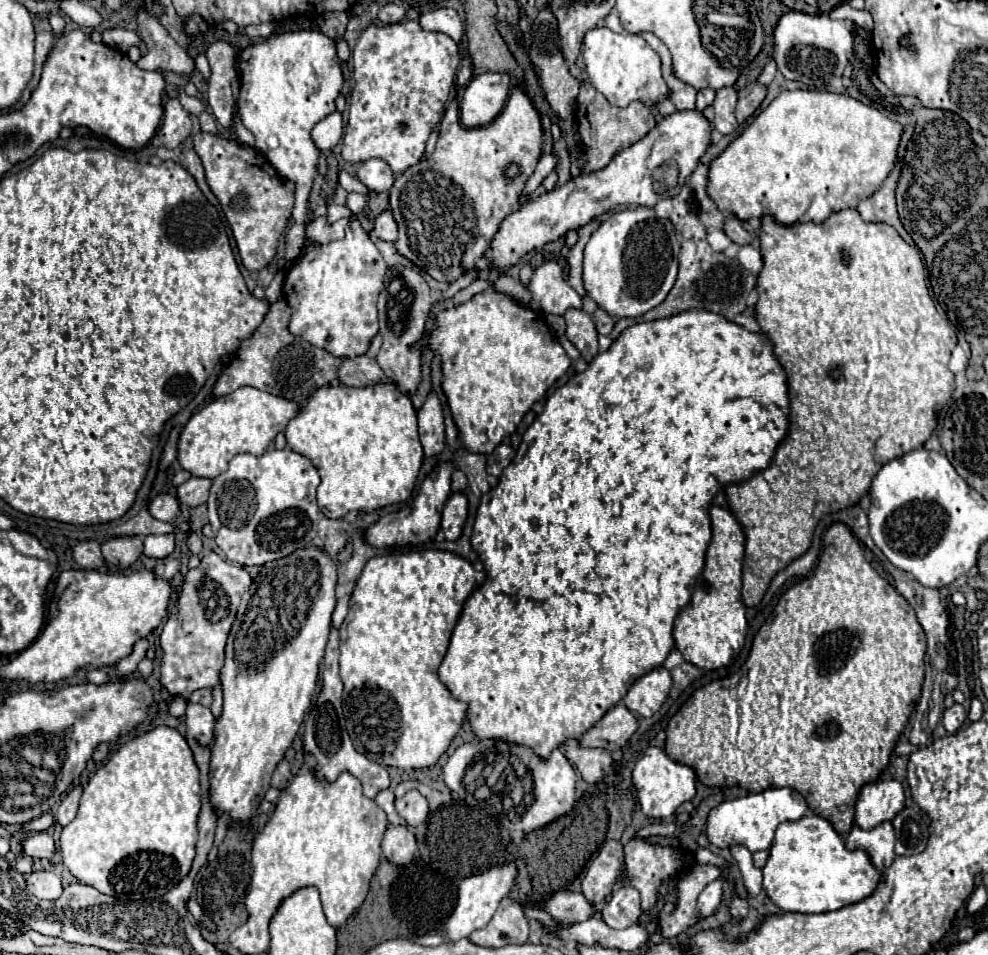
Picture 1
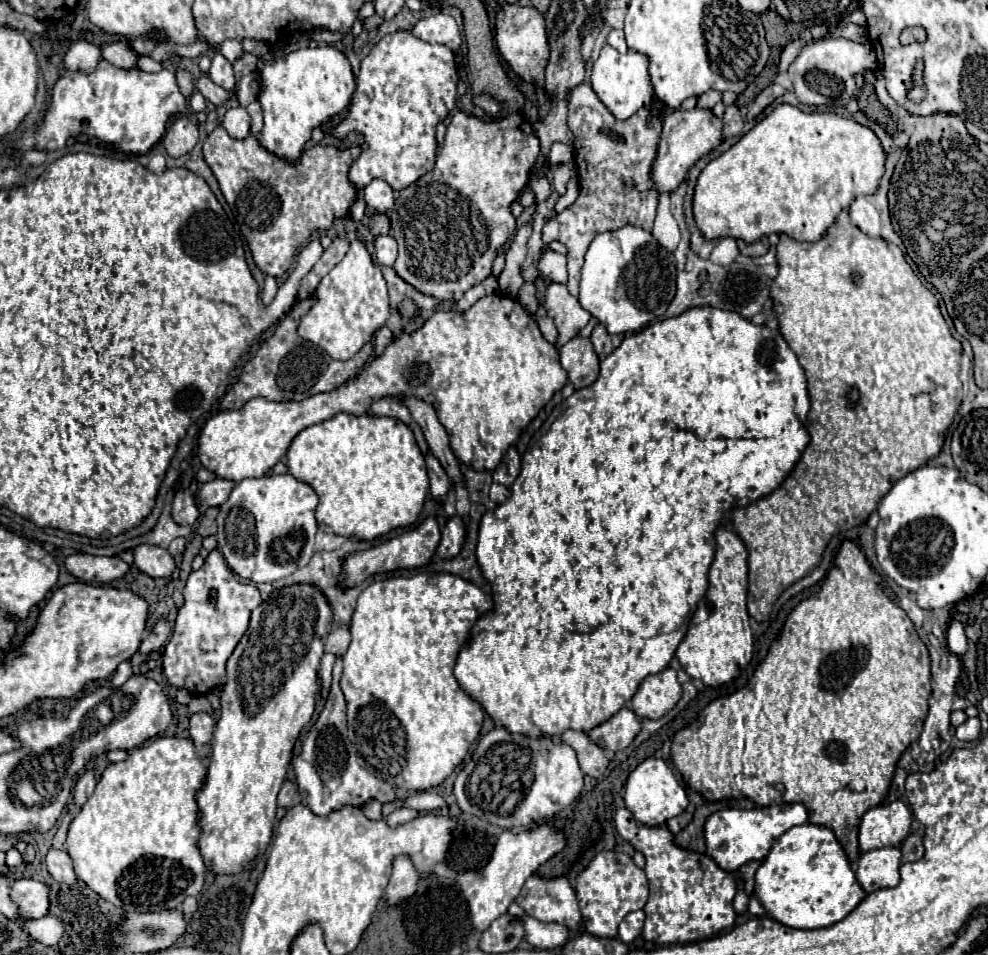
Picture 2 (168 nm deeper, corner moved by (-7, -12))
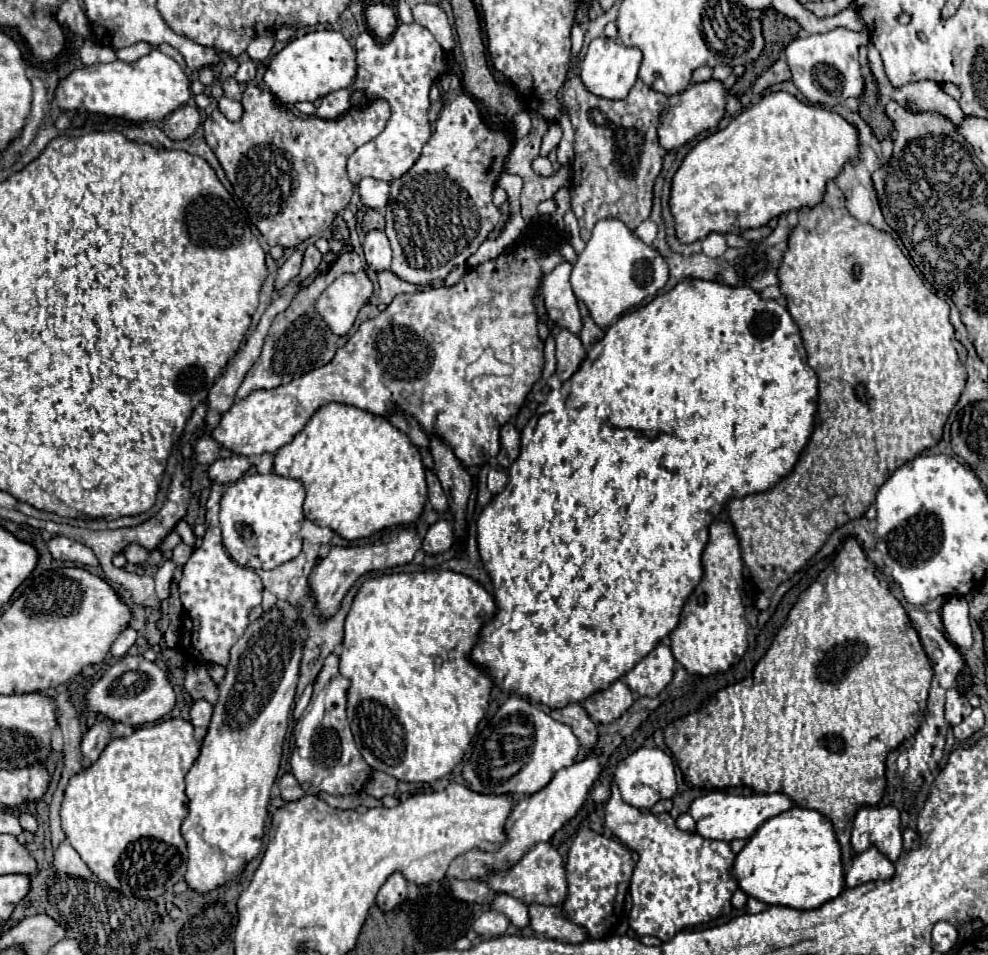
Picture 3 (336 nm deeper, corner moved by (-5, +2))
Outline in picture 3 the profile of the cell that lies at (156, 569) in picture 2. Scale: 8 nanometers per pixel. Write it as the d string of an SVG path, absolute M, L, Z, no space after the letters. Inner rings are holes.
M130 544L126 550L124 550L124 556L126 556L126 560L128 562L132 562L132 564L142 564L142 562L146 562L148 558L150 558L150 550L148 548L142 548L140 544Z

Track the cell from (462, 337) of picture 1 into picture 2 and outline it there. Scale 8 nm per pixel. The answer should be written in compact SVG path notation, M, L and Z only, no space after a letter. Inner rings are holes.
M496 292L476 300L466 312L434 312L416 332L400 332L382 350L380 356L372 358L370 364L356 376L346 380L332 392L320 392L300 402L270 402L254 398L240 410L226 410L212 416L198 438L198 458L204 468L214 470L216 476L240 482L244 478L260 478L284 458L288 446L308 426L320 424L338 412L362 416L370 412L370 404L378 398L396 398L402 402L406 396L416 396L430 402L438 414L440 424L446 428L450 448L454 456L470 466L472 470L494 470L506 450L518 440L520 432L530 420L550 402L550 398L566 384L568 376L558 360L558 350L550 344L538 324L522 310L514 296Z

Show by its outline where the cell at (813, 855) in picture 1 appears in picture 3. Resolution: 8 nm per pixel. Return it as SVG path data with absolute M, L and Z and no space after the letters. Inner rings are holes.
M792 806L790 810L766 820L748 840L734 862L738 886L766 904L796 910L814 910L840 896L846 888L840 844L832 822L816 812Z

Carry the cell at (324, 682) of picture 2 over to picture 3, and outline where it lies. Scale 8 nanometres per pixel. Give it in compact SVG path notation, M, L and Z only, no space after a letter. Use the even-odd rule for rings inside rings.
M310 682L310 684L304 688L304 692L302 692L300 700L296 702L296 706L294 706L294 718L296 718L296 720L300 718L300 714L302 714L302 712L304 712L304 708L308 706L308 702L310 702L310 696L312 696L312 688L314 688L314 682Z

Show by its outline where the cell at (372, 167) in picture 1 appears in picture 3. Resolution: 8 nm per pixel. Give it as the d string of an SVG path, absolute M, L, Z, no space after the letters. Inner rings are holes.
M364 178L358 184L358 192L360 192L362 202L368 208L382 210L388 202L388 196L390 196L390 184L382 182L382 180L376 180L376 178Z

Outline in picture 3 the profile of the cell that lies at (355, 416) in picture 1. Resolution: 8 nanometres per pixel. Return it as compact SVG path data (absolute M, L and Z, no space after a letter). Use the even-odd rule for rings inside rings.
M330 402L316 410L294 440L276 452L274 472L296 478L306 488L304 514L318 526L328 526L346 540L366 538L382 528L410 524L418 520L426 504L426 470L416 446L408 434L388 422L386 416L376 416L366 410Z

